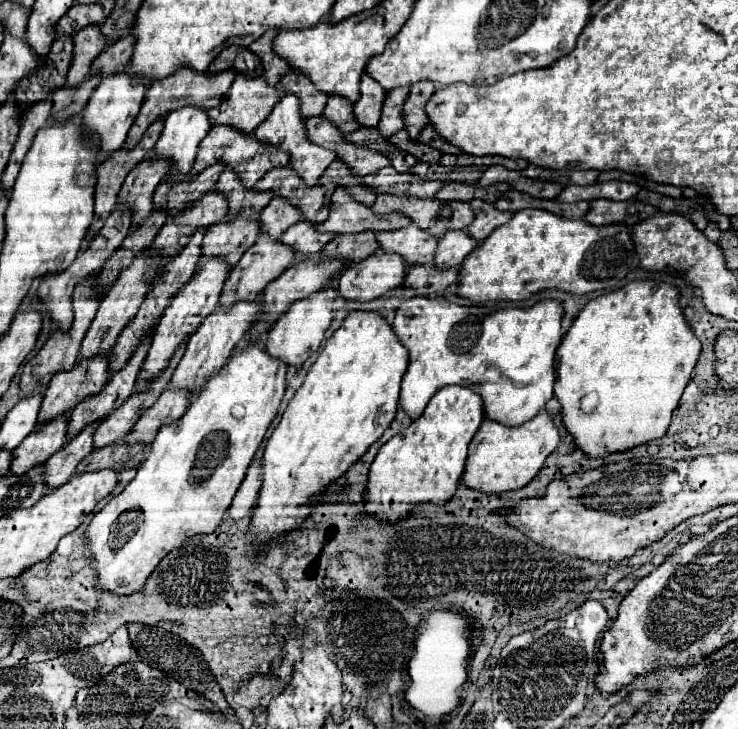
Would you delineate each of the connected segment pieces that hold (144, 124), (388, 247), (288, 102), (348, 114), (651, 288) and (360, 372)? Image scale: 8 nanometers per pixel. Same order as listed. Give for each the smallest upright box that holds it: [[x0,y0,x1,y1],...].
[[123,67,235,149],[377,225,437,265],[253,95,335,187],[323,97,359,133],[553,281,701,459],[249,311,409,549]]

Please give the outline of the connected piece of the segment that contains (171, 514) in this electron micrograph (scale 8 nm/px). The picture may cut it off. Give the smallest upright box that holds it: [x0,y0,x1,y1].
[85,343,287,595]

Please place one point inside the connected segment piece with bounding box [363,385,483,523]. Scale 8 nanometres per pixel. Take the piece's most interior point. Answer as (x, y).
(423, 465)

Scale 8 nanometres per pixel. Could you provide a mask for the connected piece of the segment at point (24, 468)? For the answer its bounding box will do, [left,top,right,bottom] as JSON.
[11,417,67,475]

